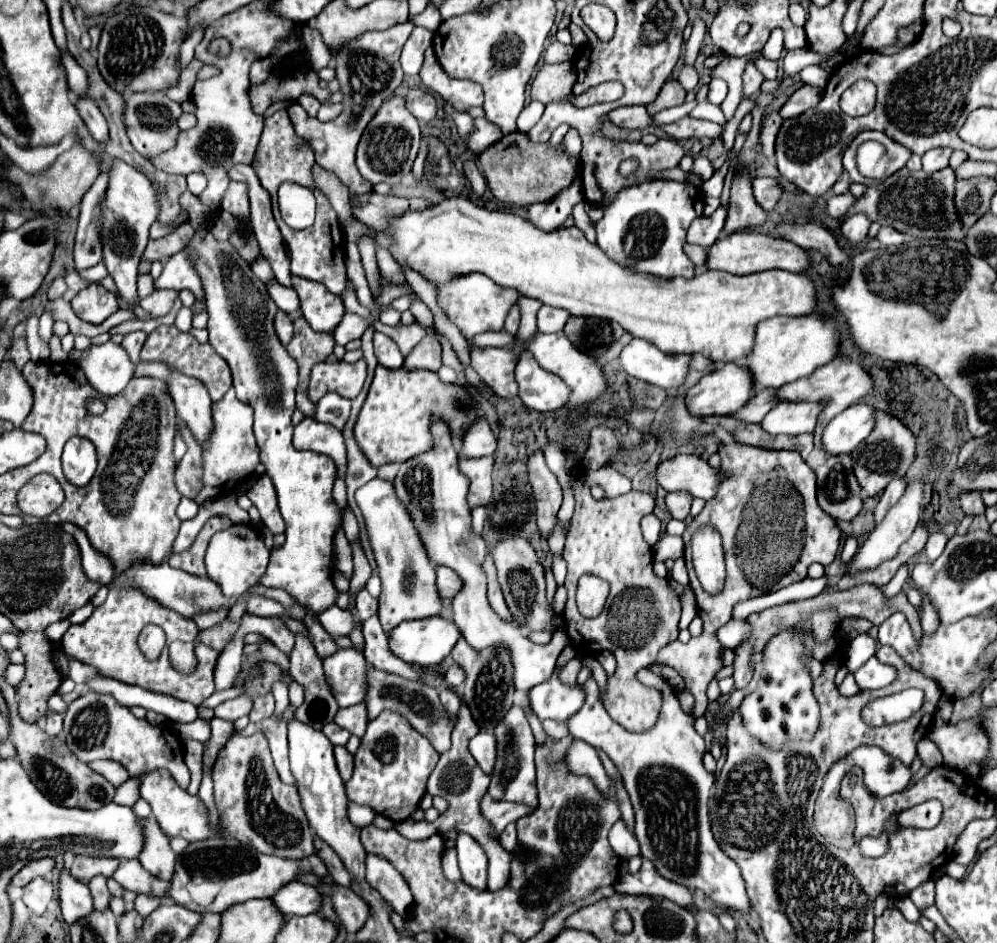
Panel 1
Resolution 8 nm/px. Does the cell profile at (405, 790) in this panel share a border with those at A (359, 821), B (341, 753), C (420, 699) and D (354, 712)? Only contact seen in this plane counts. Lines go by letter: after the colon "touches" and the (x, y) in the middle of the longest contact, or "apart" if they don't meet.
A: touches (364, 805)
B: touches (352, 770)
C: touches (410, 726)
D: touches (365, 730)

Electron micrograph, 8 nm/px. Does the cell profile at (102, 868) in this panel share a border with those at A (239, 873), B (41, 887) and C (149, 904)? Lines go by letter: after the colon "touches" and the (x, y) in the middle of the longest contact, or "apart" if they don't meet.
A: apart
B: apart
C: apart

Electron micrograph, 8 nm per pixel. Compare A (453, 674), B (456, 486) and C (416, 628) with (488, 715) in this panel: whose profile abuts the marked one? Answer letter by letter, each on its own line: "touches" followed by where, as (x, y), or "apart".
A: touches (462, 670)
B: touches (495, 646)
C: touches (453, 646)

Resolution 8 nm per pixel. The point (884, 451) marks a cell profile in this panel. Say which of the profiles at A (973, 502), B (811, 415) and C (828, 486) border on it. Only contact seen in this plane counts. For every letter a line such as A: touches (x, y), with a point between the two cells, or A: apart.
A: apart
B: apart
C: touches (856, 476)

